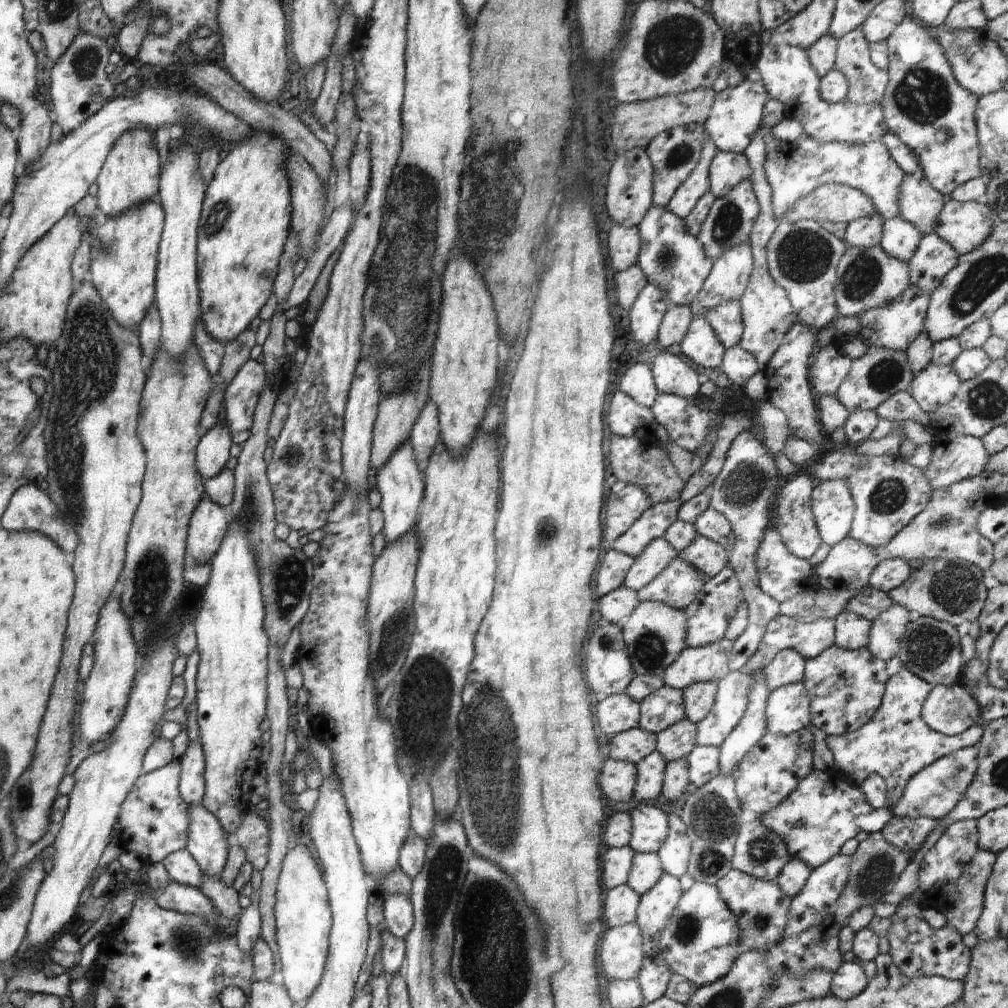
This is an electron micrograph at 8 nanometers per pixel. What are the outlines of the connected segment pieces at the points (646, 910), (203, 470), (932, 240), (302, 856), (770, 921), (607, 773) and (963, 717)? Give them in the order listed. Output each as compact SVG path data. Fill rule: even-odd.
M663 873L658 883L640 898L636 923L642 932L645 957L659 956L656 945L667 917L678 905L682 894L680 880Z
M219 422L200 438L195 449L195 468L203 480L217 476L226 468L226 462L228 462L231 457L230 449L232 444L233 441L230 432L227 430L226 424L222 426Z
M935 233L924 235L916 253L907 262L910 283L917 285L924 293L931 295L941 284L943 277L957 264L957 258L958 255L952 251L952 248Z
M297 842L292 843L281 864L275 898L275 936L284 974L281 986L293 1004L303 1006L322 981L333 917L321 870L310 852Z
M731 869L716 885L720 897L737 919L739 944L745 950L756 951L770 947L783 938L792 898L786 895L774 881L766 881L737 869Z
M608 758L601 768L598 784L609 802L612 804L627 803L632 800L637 778L635 765L619 759Z
M959 682L953 686L934 686L922 704L920 717L930 730L948 737L962 735L973 725L984 724L976 700Z

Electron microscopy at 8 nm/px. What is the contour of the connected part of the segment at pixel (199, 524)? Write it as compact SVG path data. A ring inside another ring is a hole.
M204 495L190 520L185 549L196 565L210 563L224 541L229 522L227 509Z

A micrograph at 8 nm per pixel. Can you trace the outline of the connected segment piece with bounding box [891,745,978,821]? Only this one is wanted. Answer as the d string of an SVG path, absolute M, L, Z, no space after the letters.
M975 745L948 754L912 776L899 802L891 810L893 815L901 818L929 817L936 821L946 817L959 804L977 774L977 748Z

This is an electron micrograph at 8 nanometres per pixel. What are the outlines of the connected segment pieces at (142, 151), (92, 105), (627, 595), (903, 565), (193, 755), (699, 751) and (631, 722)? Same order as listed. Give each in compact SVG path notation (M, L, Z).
M144 130L127 131L114 144L97 179L99 210L108 219L129 212L133 207L156 200L161 167L154 133Z
M79 28L77 36L63 58L55 63L50 72L50 98L52 99L53 119L64 135L72 133L78 126L87 122L97 111L100 111L114 96L115 85L108 79L105 72L109 63L110 48L107 42L83 34Z
M623 585L602 596L598 610L608 622L618 624L630 616L638 604L637 592Z
M892 558L878 564L869 579L869 586L888 593L899 588L913 572L909 562L900 558Z
M190 740L186 753L179 760L181 762L179 783L181 798L188 807L202 805L205 796L205 763L200 741L194 743Z
M697 745L688 757L688 779L696 787L706 785L720 773L720 748Z
M617 693L611 696L600 697L600 704L596 706L596 718L600 722L600 728L604 734L608 734L608 737L616 735L617 733L622 733L627 729L632 729L636 727L639 722L639 702L633 700L630 696L625 693Z

